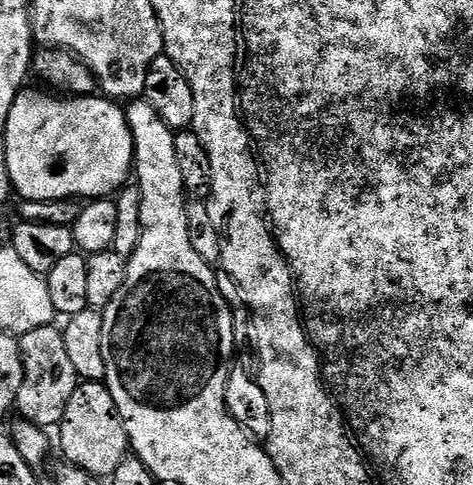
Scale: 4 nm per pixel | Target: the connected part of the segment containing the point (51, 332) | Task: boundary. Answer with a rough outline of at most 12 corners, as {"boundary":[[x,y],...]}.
{"boundary":[[51,324],[21,335],[16,410],[62,425],[79,376]]}

